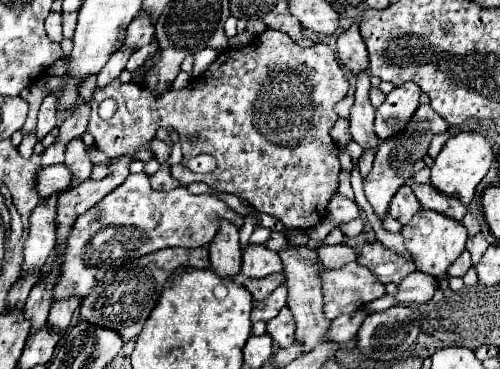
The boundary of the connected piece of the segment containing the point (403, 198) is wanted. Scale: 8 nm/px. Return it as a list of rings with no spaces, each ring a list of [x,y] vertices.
[[[405,186],[395,192],[395,196],[393,196],[393,200],[389,202],[389,208],[387,208],[387,212],[395,220],[399,220],[401,224],[407,224],[419,210],[421,210],[419,200],[415,200],[415,194]]]

